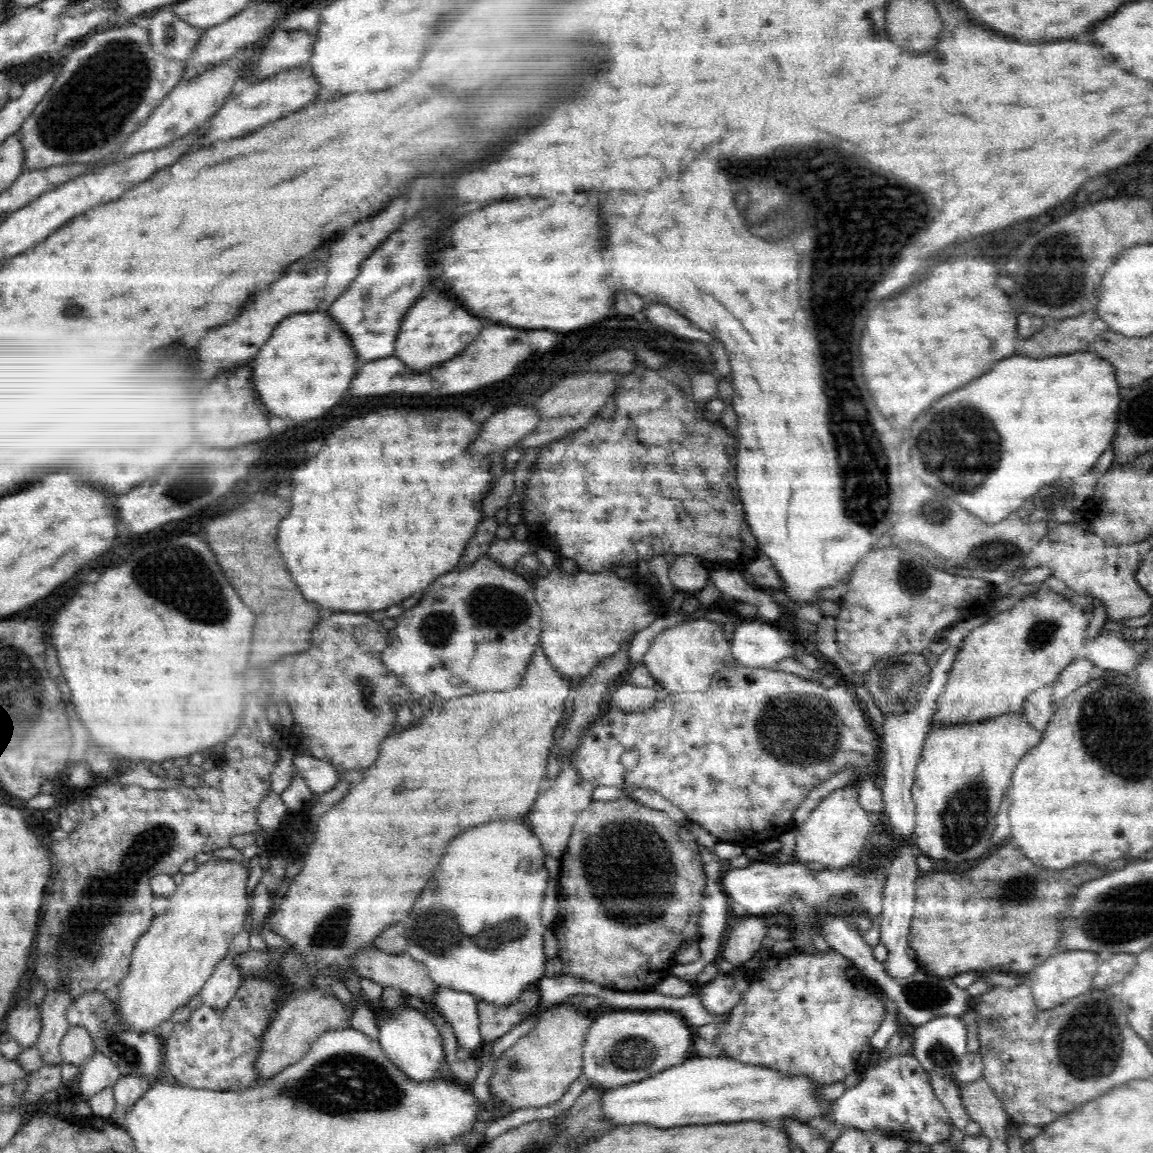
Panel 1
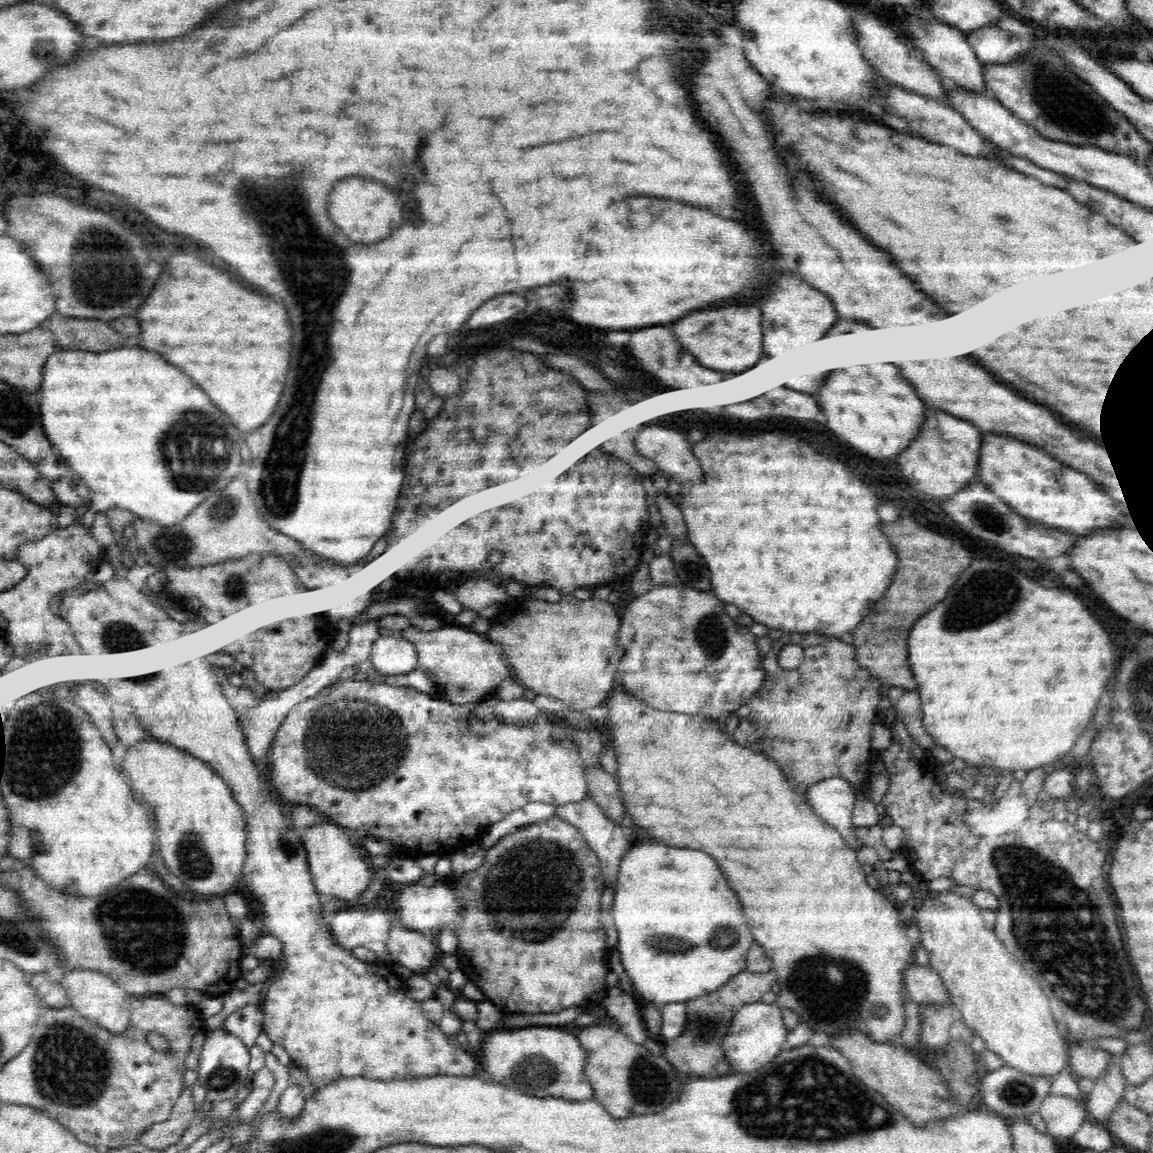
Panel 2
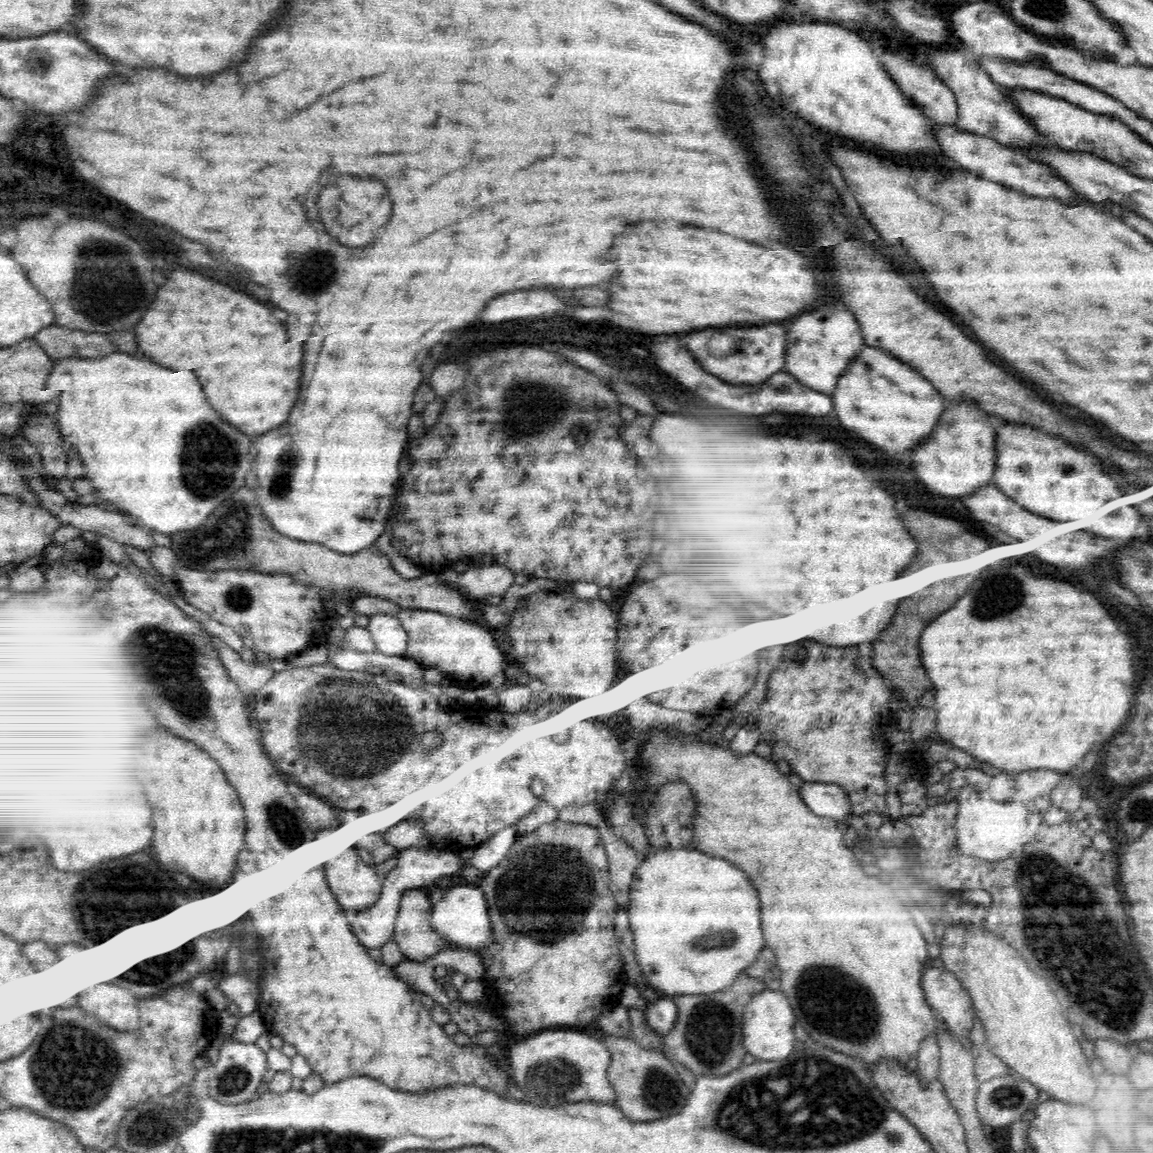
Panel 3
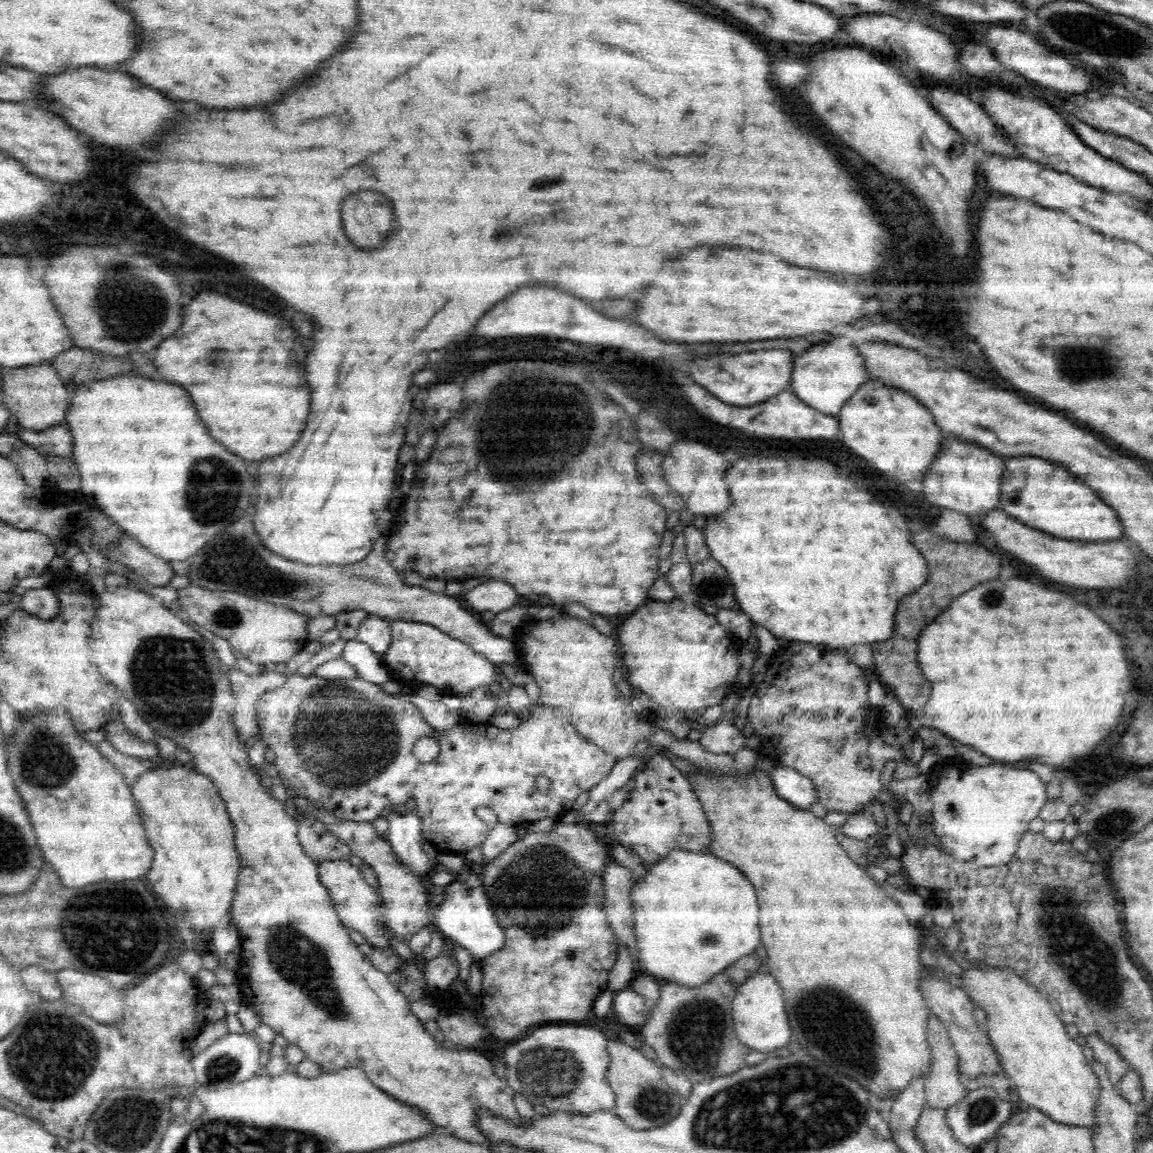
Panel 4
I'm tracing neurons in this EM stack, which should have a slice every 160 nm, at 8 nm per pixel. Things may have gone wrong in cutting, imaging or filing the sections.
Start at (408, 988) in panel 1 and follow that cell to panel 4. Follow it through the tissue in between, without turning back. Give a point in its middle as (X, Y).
(692, 1028)

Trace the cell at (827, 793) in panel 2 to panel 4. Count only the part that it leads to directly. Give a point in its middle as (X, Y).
(792, 786)

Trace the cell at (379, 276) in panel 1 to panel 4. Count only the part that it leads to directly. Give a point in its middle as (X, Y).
(826, 378)

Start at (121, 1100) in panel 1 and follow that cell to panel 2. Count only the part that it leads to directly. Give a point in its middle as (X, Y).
(1037, 1152)

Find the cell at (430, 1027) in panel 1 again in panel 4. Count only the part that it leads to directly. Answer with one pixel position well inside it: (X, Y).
(759, 1015)

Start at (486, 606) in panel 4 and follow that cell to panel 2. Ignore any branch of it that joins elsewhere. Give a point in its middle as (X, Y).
(477, 595)

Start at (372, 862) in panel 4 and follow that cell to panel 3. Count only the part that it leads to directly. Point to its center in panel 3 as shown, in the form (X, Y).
(416, 937)

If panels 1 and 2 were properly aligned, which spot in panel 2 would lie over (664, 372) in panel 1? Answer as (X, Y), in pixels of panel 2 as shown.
(484, 363)

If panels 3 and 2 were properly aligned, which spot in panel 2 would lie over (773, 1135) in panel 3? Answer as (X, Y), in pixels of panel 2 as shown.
(766, 1139)

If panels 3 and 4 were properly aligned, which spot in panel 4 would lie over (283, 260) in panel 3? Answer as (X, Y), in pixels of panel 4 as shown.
(297, 272)

